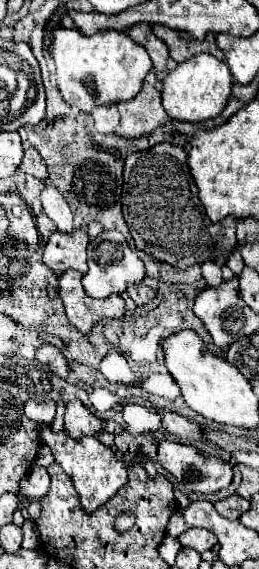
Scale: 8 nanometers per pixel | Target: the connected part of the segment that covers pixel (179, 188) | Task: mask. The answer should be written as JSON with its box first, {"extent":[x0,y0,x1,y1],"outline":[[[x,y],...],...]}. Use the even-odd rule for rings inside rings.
{"extent":[122,144,238,270],"outline":[[[156,144],[148,150],[132,152],[124,164],[124,186],[122,186],[122,212],[130,228],[134,244],[138,250],[154,256],[156,260],[168,262],[178,270],[186,270],[194,264],[204,262],[224,262],[238,246],[236,240],[236,218],[228,216],[222,222],[214,224],[206,214],[198,196],[198,186],[188,170],[188,152],[176,144]]]}

